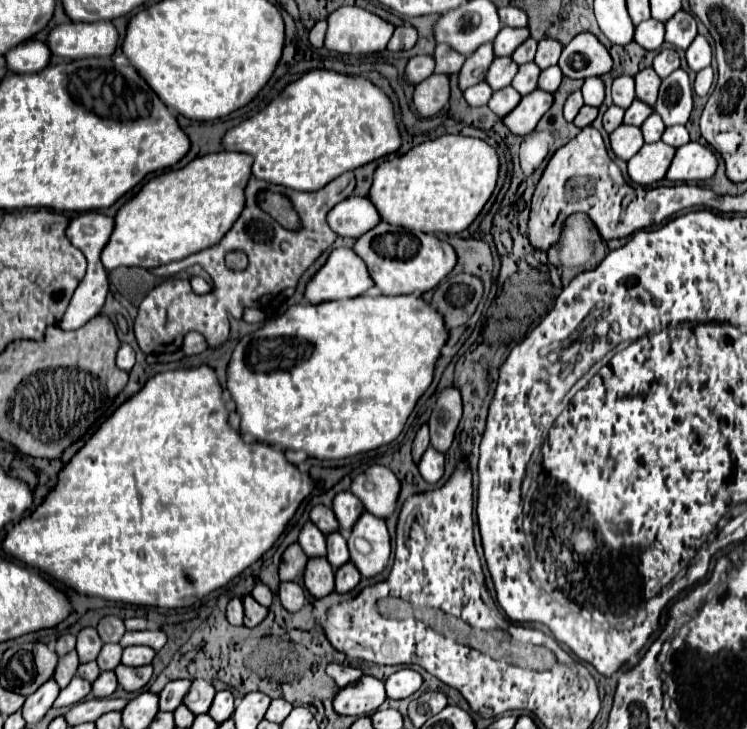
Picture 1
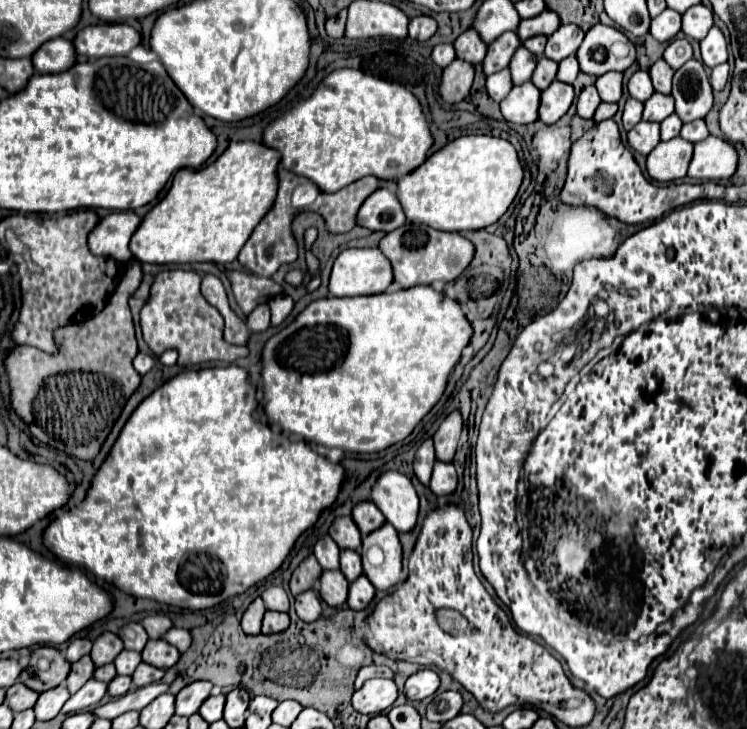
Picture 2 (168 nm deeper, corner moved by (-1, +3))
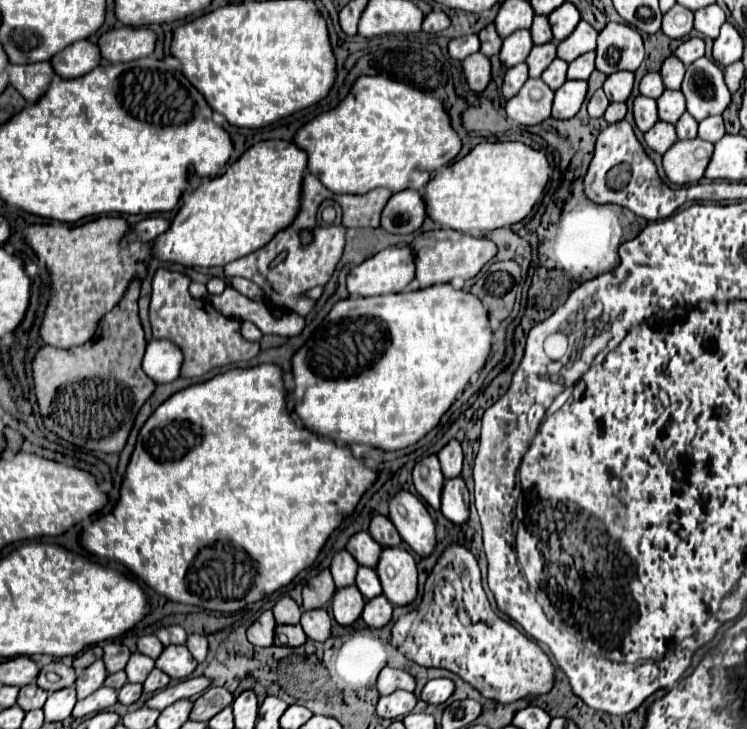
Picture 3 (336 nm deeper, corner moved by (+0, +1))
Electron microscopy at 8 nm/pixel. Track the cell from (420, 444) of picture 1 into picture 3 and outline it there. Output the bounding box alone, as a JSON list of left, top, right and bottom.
[413,454,443,508]

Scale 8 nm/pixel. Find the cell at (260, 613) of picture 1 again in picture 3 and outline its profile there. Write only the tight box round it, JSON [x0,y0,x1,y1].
[275,624,307,646]

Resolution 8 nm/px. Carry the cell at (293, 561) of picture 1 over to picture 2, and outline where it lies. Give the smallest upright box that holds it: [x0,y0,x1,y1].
[290,556,322,596]

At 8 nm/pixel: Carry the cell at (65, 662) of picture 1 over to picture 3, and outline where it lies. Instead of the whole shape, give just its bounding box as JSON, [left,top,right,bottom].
[75,660,107,700]

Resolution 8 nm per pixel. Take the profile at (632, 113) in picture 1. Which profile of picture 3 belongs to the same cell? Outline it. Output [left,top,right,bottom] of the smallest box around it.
[657,90,685,124]

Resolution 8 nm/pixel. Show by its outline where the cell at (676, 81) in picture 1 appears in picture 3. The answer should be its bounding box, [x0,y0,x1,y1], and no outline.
[681,58,731,122]

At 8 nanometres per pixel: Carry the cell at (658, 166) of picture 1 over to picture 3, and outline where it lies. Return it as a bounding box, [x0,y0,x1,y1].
[663,138,711,186]

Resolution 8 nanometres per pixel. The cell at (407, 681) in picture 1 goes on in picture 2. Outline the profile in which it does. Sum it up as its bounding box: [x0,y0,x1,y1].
[404,670,440,700]

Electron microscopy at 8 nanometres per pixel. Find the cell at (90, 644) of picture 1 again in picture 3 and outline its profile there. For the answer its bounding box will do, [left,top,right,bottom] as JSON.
[103,640,131,672]

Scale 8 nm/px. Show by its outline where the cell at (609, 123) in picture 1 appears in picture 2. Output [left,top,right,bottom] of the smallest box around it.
[622,98,644,130]

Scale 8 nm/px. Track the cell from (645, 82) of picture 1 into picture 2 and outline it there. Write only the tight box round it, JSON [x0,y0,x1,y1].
[650,58,674,94]

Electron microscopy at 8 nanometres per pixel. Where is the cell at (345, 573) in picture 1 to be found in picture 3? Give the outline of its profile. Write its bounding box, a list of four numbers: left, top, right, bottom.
[361,594,393,628]

